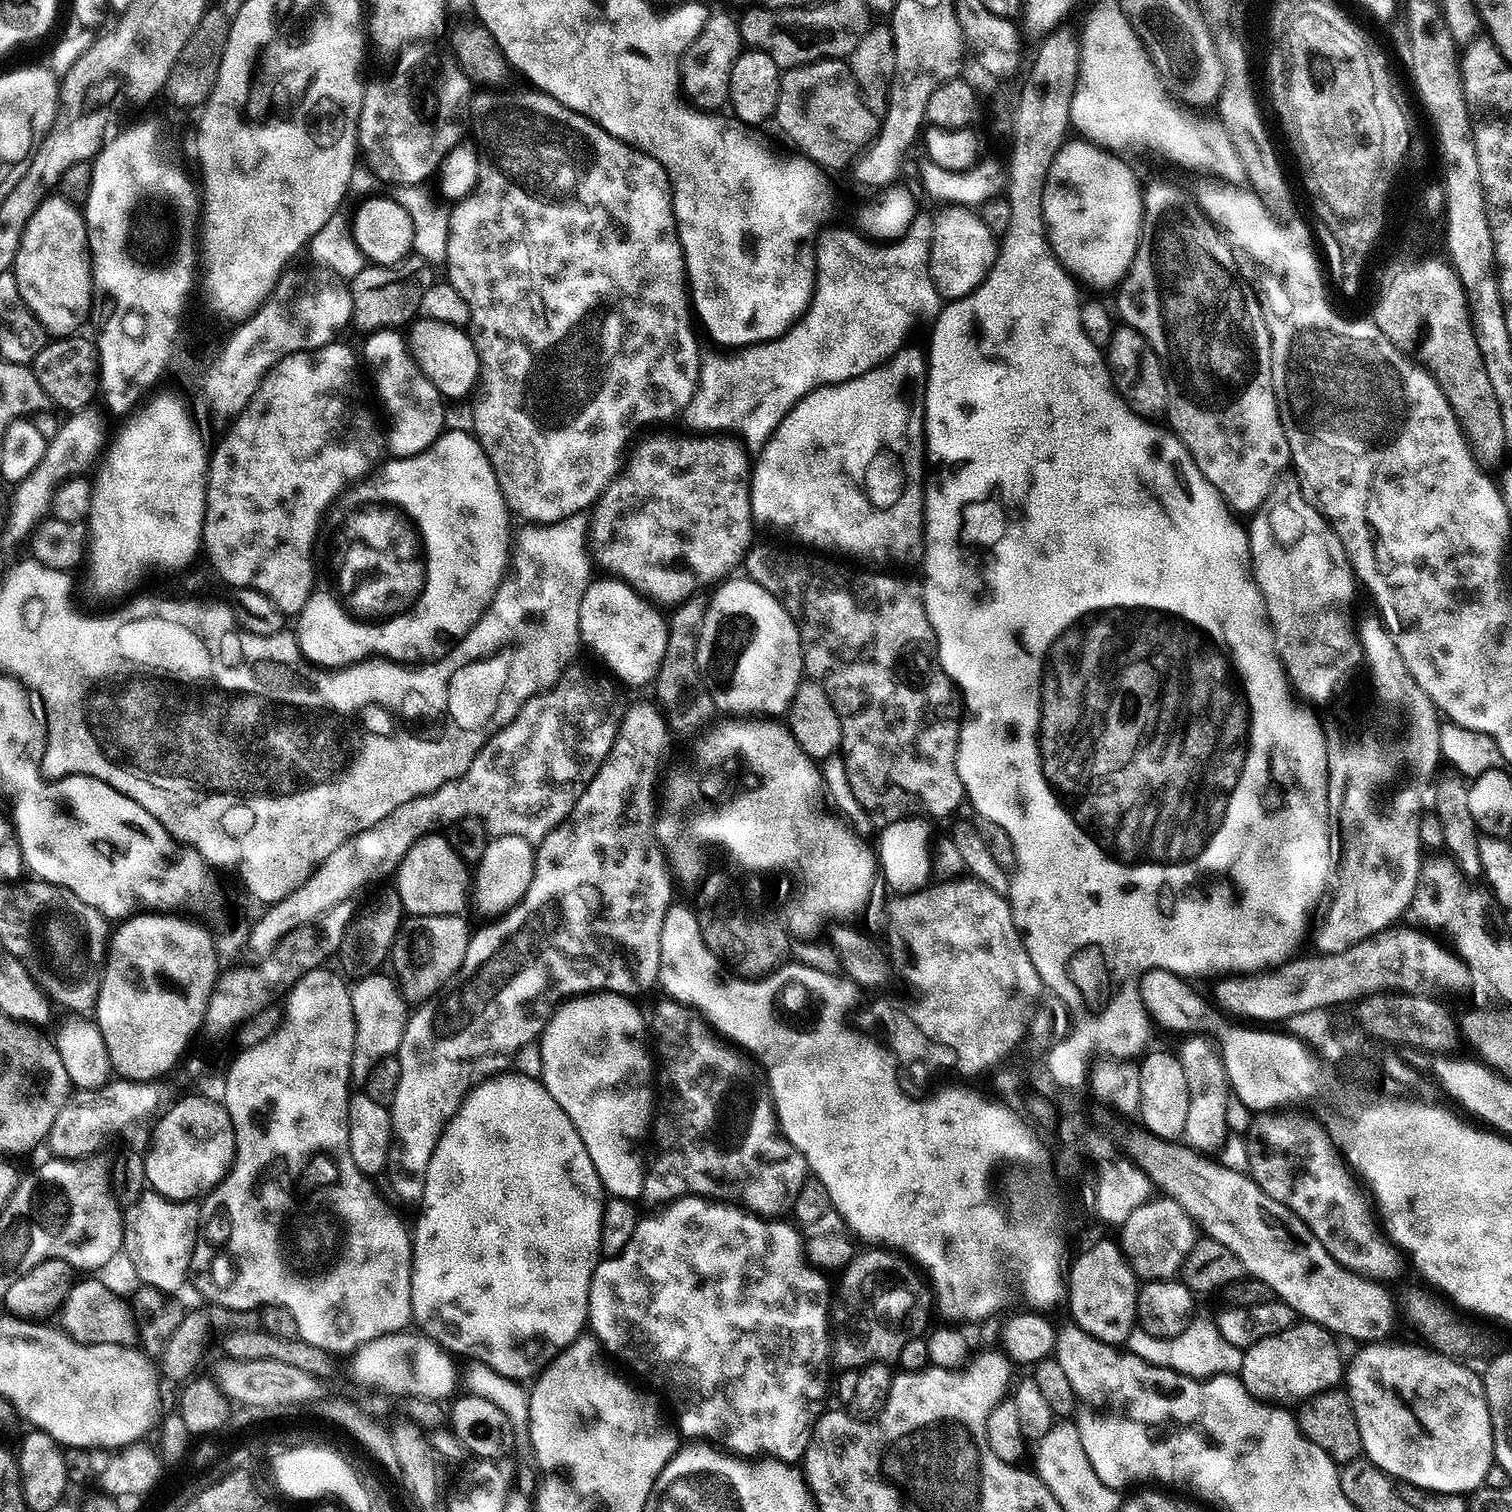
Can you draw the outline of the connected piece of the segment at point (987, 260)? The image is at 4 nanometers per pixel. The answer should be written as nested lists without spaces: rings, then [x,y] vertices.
[[[944,206],[941,212],[932,220],[932,259],[930,261],[930,275],[937,292],[945,301],[961,300],[969,296],[984,279],[988,277],[988,271],[994,266],[998,251],[997,237],[992,237],[992,232],[975,216],[975,211],[964,206]]]

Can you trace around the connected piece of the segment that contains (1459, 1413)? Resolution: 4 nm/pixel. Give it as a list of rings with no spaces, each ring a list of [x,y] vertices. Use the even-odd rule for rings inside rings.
[[[1368,1342],[1356,1352],[1353,1360],[1349,1359],[1346,1364],[1346,1391],[1352,1409],[1354,1418],[1358,1422],[1358,1434],[1362,1438],[1364,1447],[1363,1455],[1371,1460],[1377,1468],[1381,1468],[1389,1476],[1405,1485],[1422,1488],[1426,1492],[1459,1492],[1461,1494],[1471,1494],[1485,1483],[1487,1472],[1494,1463],[1492,1454],[1492,1419],[1488,1413],[1488,1403],[1484,1397],[1484,1381],[1479,1375],[1476,1376],[1470,1369],[1456,1358],[1449,1358],[1439,1351],[1432,1350],[1432,1353],[1423,1352],[1420,1348],[1415,1348],[1412,1344],[1404,1344],[1399,1348],[1392,1342]]]

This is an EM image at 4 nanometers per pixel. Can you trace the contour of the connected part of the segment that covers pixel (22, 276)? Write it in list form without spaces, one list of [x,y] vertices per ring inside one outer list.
[[[49,194],[30,214],[16,251],[18,290],[45,333],[56,338],[73,335],[94,308],[94,277],[84,220],[83,211],[72,201]]]

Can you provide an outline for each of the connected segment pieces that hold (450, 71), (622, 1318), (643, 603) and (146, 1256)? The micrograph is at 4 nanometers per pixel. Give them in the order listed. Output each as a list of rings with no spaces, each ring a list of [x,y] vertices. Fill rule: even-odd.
[[[409,46],[395,57],[396,73],[389,80],[376,80],[367,85],[362,98],[362,110],[356,123],[356,143],[363,167],[367,168],[381,185],[393,180],[393,185],[423,185],[427,176],[437,171],[445,158],[461,143],[464,115],[474,85],[467,74],[456,65],[455,59],[436,52],[427,52],[424,46]]]
[[[691,1194],[653,1212],[656,1212],[653,1216],[645,1215],[640,1219],[626,1250],[597,1263],[588,1295],[587,1327],[591,1335],[600,1341],[601,1349],[618,1356],[622,1363],[630,1364],[634,1371],[650,1380],[654,1387],[661,1388],[680,1407],[681,1433],[684,1431],[688,1436],[696,1436],[692,1438],[703,1438],[717,1445],[725,1444],[720,1446],[740,1458],[799,1461],[801,1457],[796,1452],[774,1453],[774,1442],[790,1442],[790,1394],[800,1394],[800,1378],[814,1378],[814,1366],[822,1364],[822,1358],[830,1358],[830,1292],[828,1296],[828,1280],[824,1277],[827,1275],[808,1263],[801,1233],[791,1223],[783,1224],[783,1219],[765,1218],[739,1206],[709,1202],[705,1197]]]
[[[593,579],[582,594],[581,641],[587,647],[589,644],[604,659],[603,667],[617,681],[625,685],[626,683],[651,685],[660,672],[660,663],[666,654],[668,620],[652,600],[642,596],[623,580],[603,579]]]
[[[148,1190],[145,1191],[144,1195],[138,1198],[138,1202],[134,1202],[133,1204],[127,1205],[126,1211],[124,1212],[124,1247],[123,1251],[128,1252],[128,1260],[132,1263],[132,1268],[136,1271],[137,1281],[140,1284],[149,1284],[150,1286],[154,1286],[158,1290],[162,1290],[163,1292],[169,1294],[176,1294],[176,1291],[179,1290],[180,1287],[184,1284],[184,1279],[189,1279],[190,1269],[193,1267],[192,1262],[192,1251],[196,1249],[196,1238],[200,1234],[200,1217],[202,1215],[202,1208],[199,1203],[189,1202],[186,1200],[167,1200],[164,1196],[159,1196],[157,1192]]]

